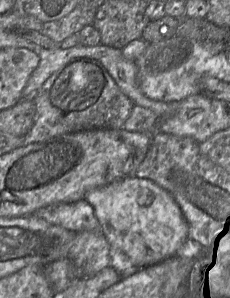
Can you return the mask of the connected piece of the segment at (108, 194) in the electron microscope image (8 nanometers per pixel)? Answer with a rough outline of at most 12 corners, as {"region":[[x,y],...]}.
{"region":[[131,176],[89,191],[121,277],[178,254],[174,197]]}

